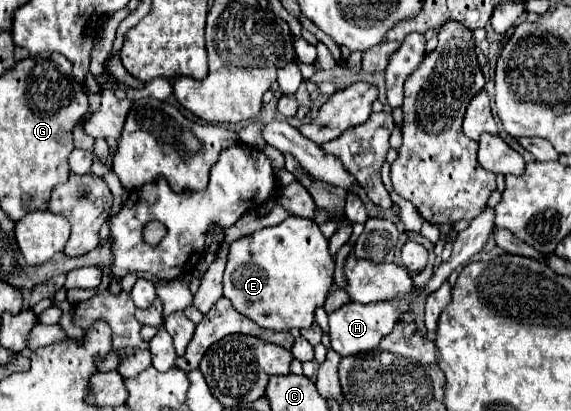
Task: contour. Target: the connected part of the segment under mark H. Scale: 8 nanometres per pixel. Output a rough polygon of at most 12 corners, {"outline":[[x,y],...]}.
{"outline":[[345,303],[329,313],[331,349],[371,351],[391,333],[399,305]]}

